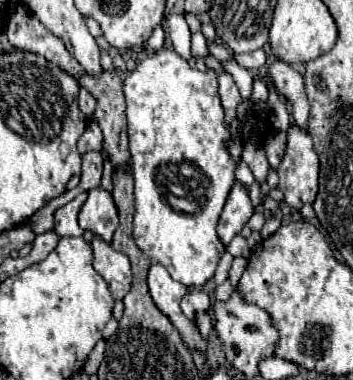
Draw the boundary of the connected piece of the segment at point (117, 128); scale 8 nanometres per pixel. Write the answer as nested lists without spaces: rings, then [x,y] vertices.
[[[103,71],[99,77],[91,75],[81,75],[79,85],[85,87],[95,99],[97,99],[97,109],[93,113],[93,119],[99,121],[99,127],[105,137],[105,151],[115,165],[115,169],[123,171],[123,165],[129,161],[129,141],[127,141],[127,121],[125,121],[125,97],[123,97],[123,83],[115,71]]]

